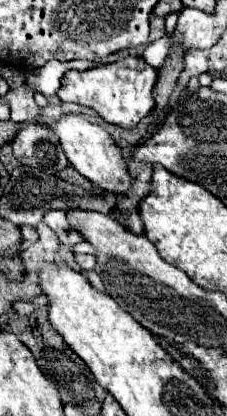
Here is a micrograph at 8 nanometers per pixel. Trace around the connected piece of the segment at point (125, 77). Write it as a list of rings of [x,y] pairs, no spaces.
[[[126,57],[122,61],[92,67],[86,71],[66,71],[62,77],[62,87],[58,89],[58,99],[92,107],[108,123],[120,127],[134,127],[156,107],[152,95],[156,81],[158,71],[152,69],[152,65],[148,65],[142,57]]]

